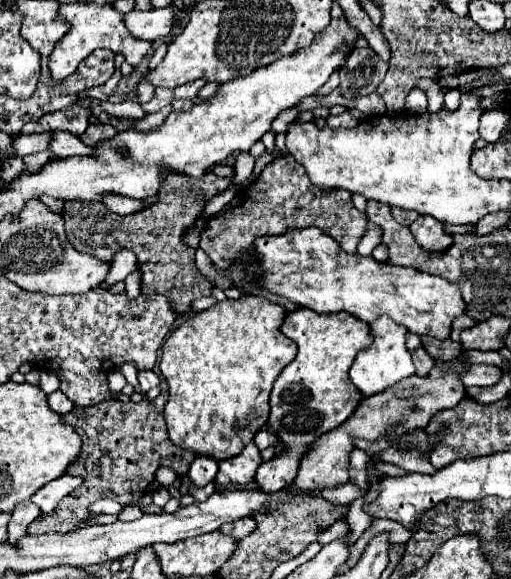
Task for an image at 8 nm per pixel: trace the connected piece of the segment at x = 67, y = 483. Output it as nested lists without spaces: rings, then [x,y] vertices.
[[[63,474],[61,478],[47,482],[47,486],[43,486],[31,500],[41,508],[43,514],[51,514],[57,508],[59,500],[65,498],[67,494],[71,494],[79,484],[81,484],[81,478],[75,478],[71,474]]]

